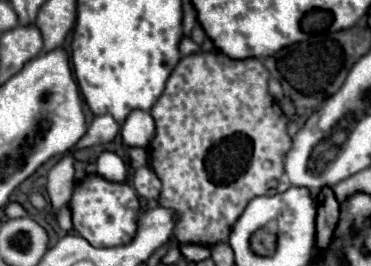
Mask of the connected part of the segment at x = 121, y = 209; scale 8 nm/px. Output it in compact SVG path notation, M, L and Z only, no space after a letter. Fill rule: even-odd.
M86 174L82 180L74 182L68 208L72 214L74 232L96 248L122 246L132 242L136 236L140 198L134 186L130 186L128 182L108 182L100 174Z

